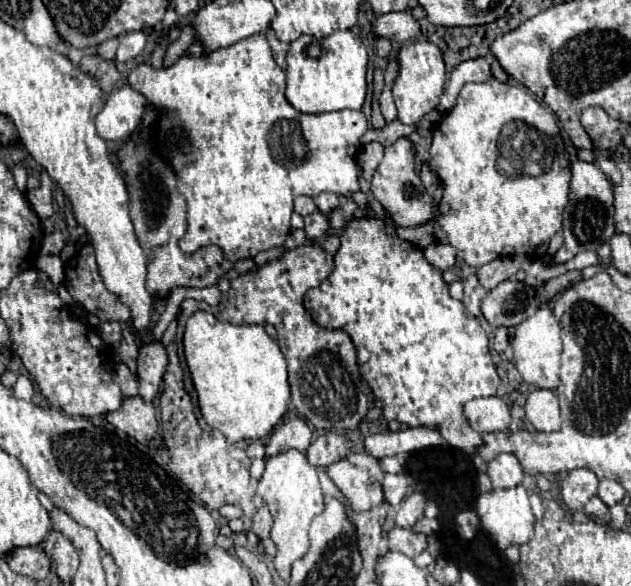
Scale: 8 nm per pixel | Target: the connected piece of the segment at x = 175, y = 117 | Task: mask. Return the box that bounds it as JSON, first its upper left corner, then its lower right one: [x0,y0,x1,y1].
[128,34,370,260]

